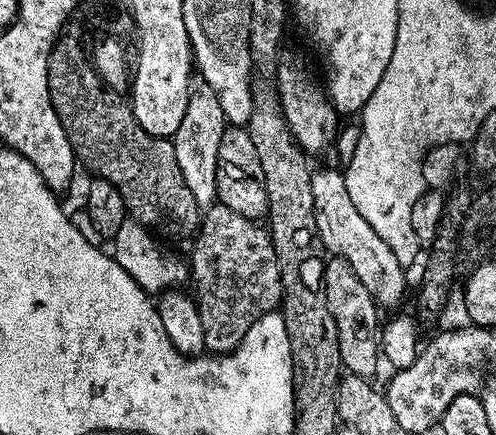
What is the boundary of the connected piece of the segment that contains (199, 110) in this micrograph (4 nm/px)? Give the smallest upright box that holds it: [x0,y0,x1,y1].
[171,86,227,210]

